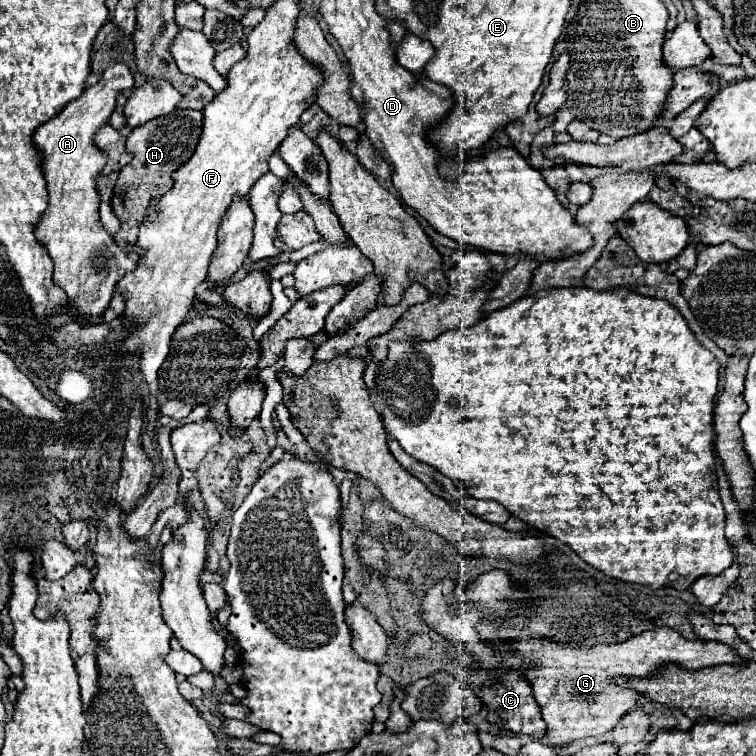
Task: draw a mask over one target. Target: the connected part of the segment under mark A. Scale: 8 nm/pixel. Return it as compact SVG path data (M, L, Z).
M112 63L100 79L86 87L80 97L66 103L64 109L40 125L34 133L36 147L44 155L44 179L50 201L38 227L36 239L46 245L54 261L54 283L62 285L68 295L68 305L76 307L84 317L102 315L112 299L114 287L122 275L136 269L138 261L124 253L114 237L102 227L98 207L102 197L96 179L106 165L108 153L94 145L94 137L104 127L116 109L118 93L132 89L134 77L126 63Z

